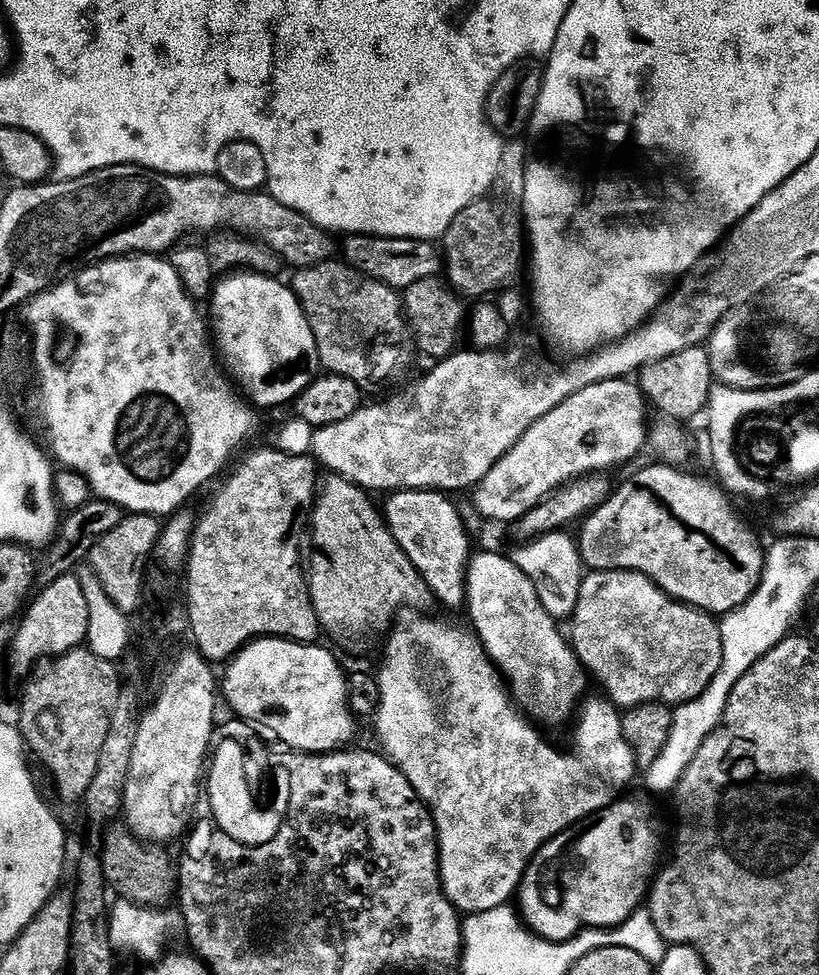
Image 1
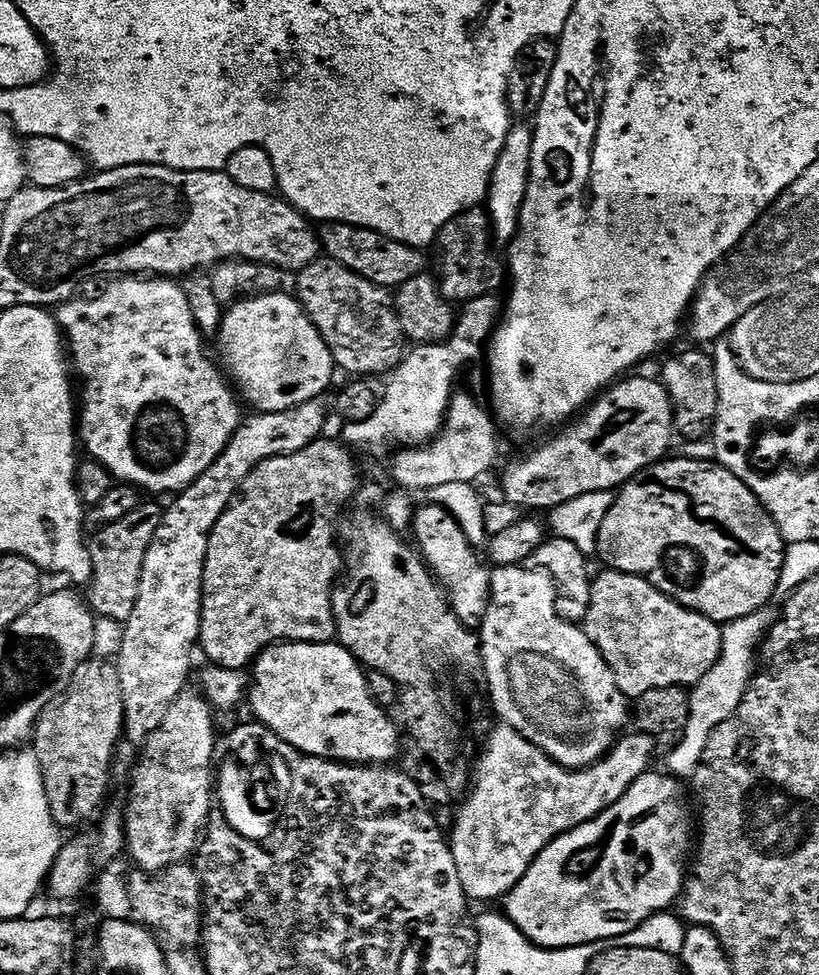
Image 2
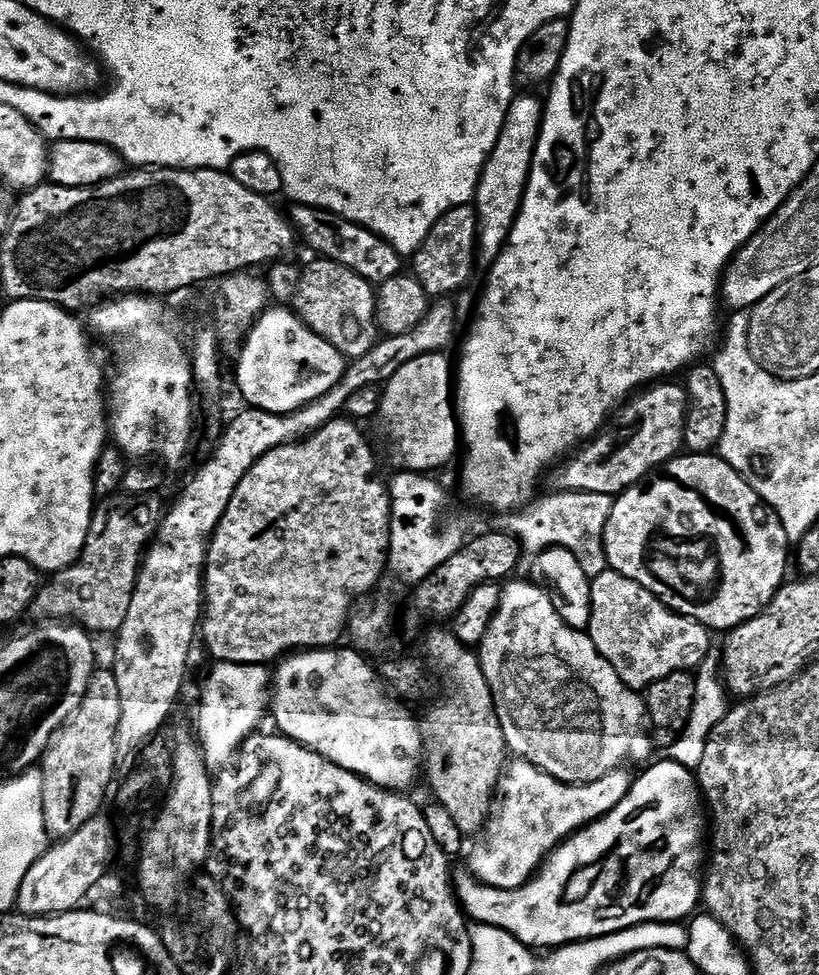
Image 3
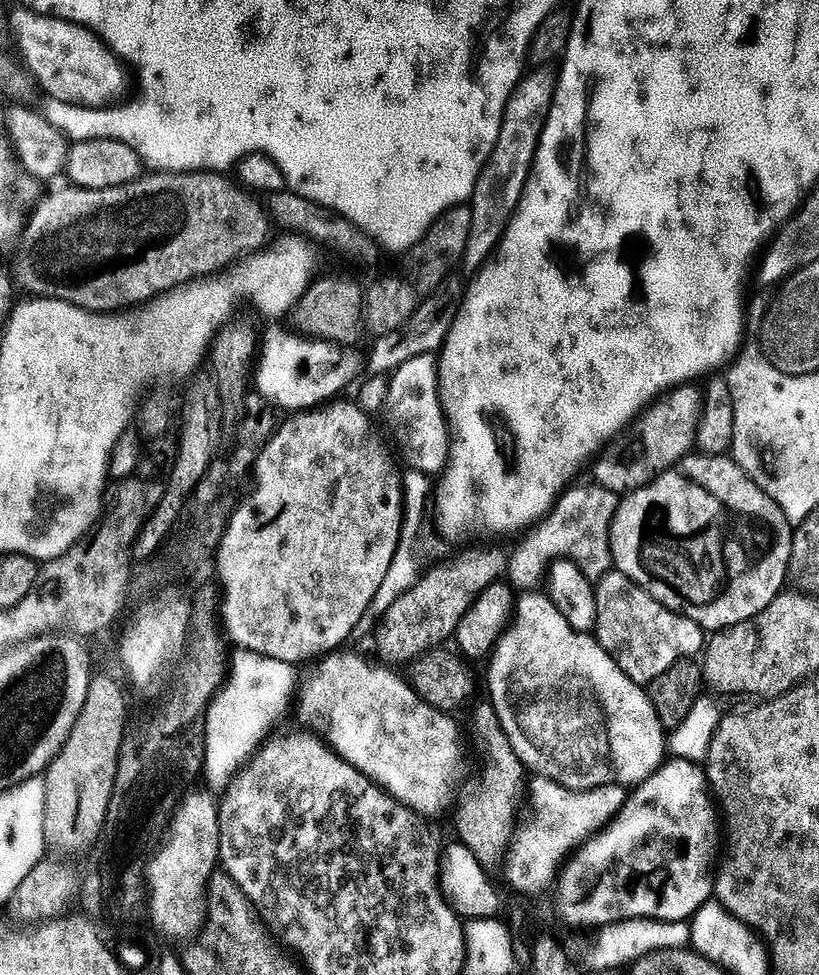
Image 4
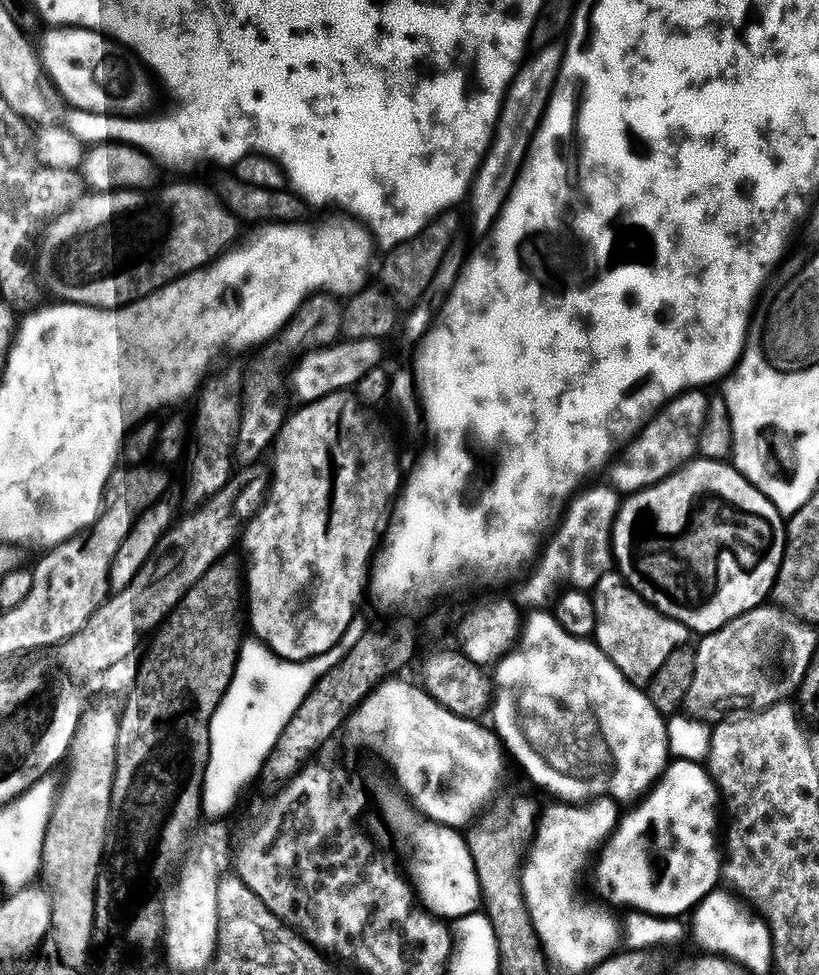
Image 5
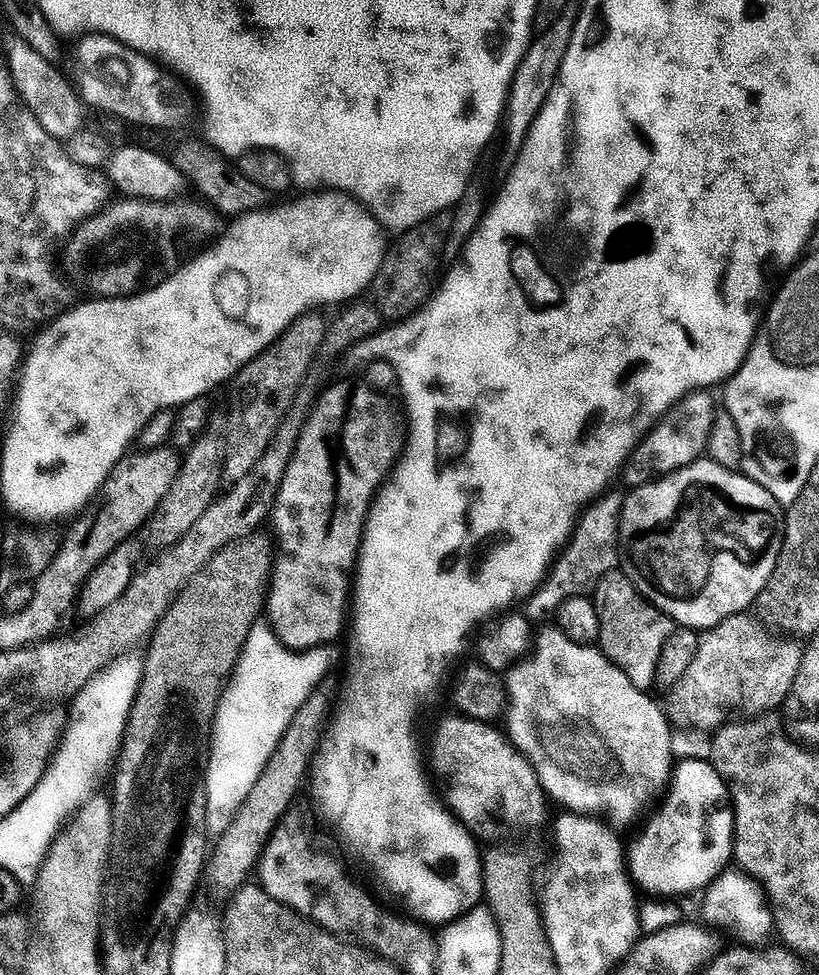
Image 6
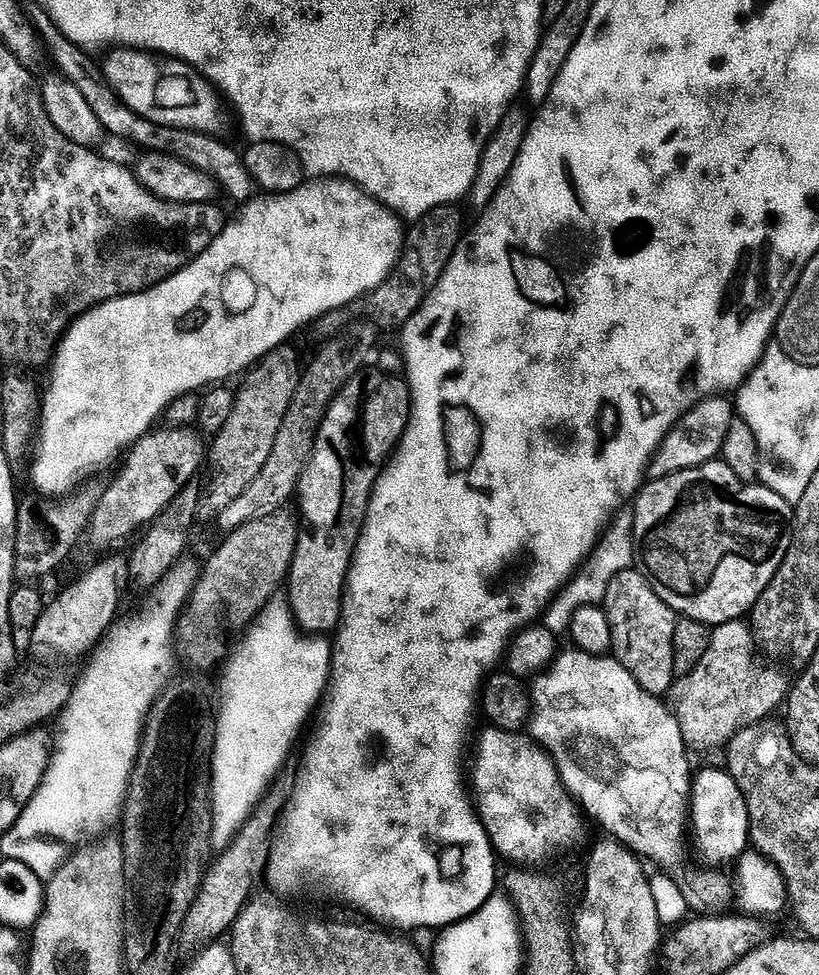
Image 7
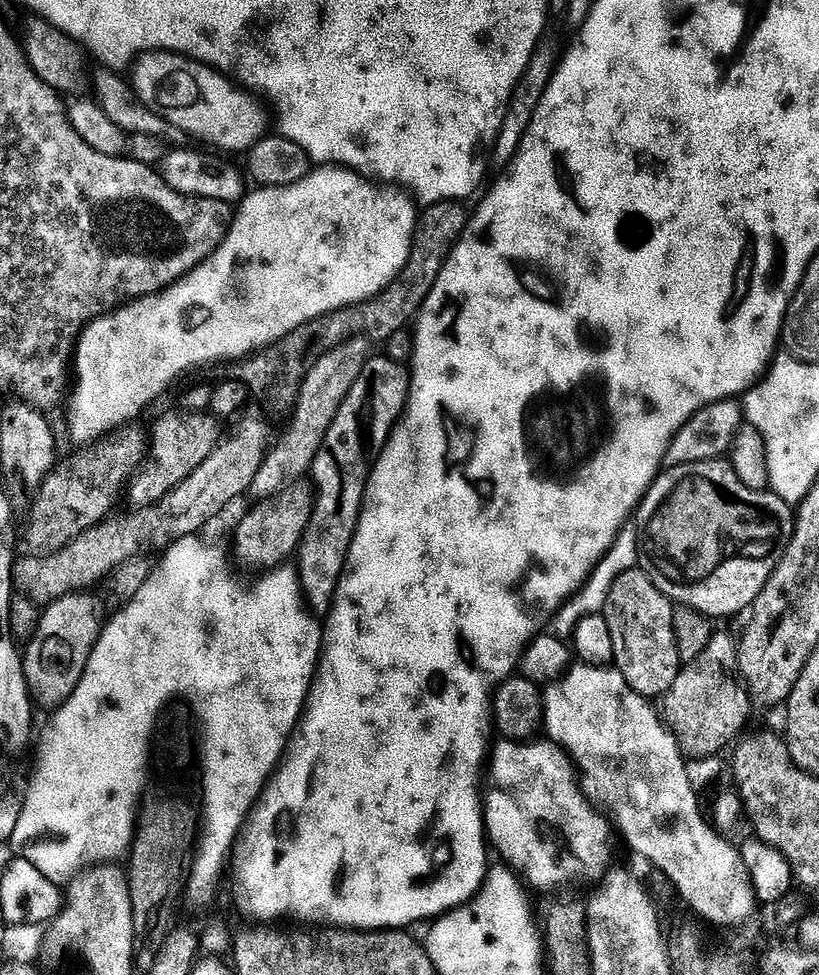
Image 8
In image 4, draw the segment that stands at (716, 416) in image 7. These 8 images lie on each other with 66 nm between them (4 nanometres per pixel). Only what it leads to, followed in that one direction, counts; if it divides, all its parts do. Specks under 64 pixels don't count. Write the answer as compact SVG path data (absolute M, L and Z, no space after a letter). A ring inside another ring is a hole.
M681 386L672 389L663 398L657 399L639 417L640 429L636 432L636 449L629 456L616 456L611 460L608 454L601 455L595 461L595 483L606 491L617 494L636 492L659 479L664 472L677 467L680 459L691 448L697 447L696 431L700 425L700 414L704 411L705 397L700 397L696 386Z

